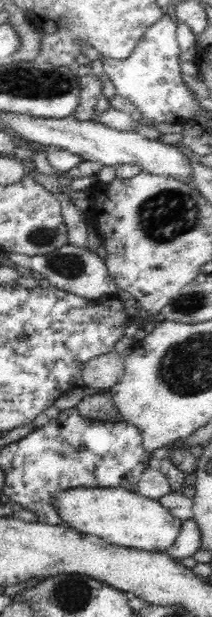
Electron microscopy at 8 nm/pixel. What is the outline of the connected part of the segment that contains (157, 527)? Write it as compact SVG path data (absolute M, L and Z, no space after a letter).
M71 488L55 496L59 515L69 528L93 535L116 547L132 547L139 551L166 552L179 536L183 521L171 514L157 500L123 488Z

